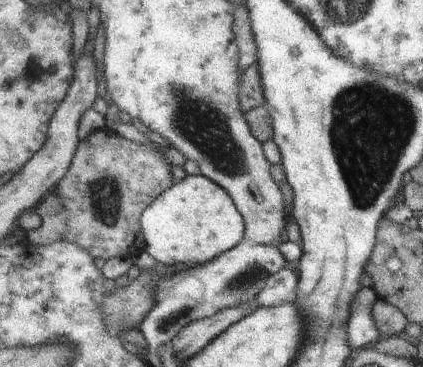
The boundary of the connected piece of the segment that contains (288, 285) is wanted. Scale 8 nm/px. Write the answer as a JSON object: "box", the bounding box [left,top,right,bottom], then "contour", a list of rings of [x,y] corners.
{"box":[255,266,298,307],"contour":[[[287,266],[267,278],[266,284],[261,287],[260,292],[255,296],[256,302],[263,307],[277,307],[287,302],[293,302],[296,298],[297,286],[298,276],[296,269],[295,267]]]}

